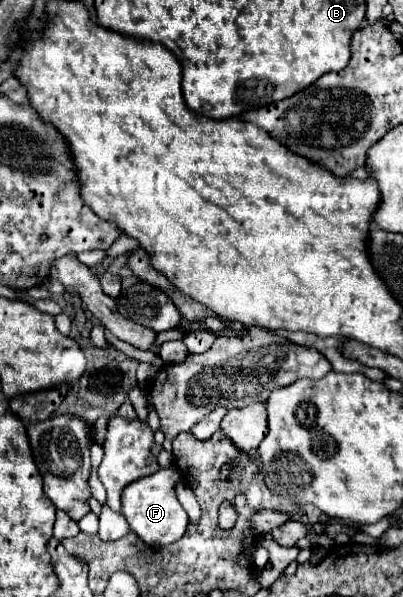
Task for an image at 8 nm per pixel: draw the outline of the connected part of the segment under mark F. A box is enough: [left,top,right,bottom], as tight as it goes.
[122,469,190,547]

